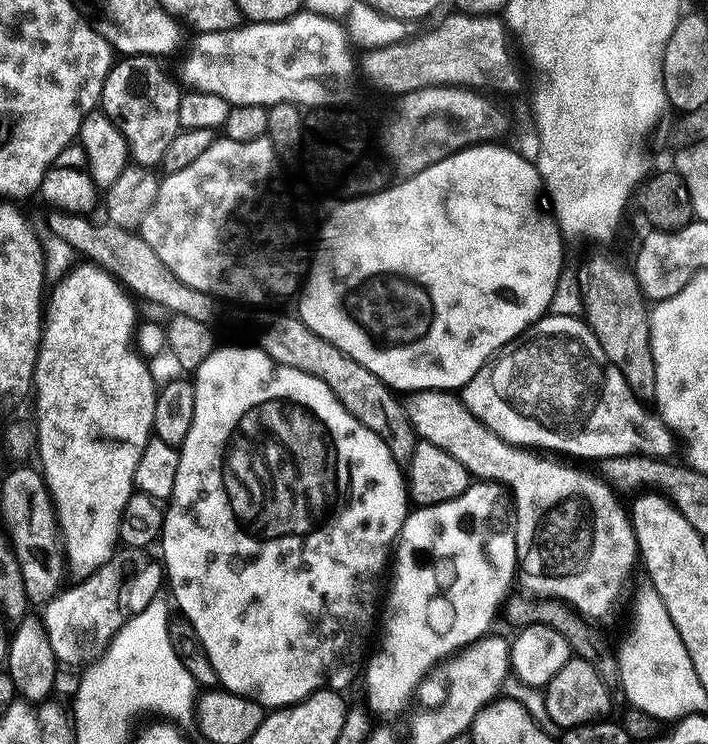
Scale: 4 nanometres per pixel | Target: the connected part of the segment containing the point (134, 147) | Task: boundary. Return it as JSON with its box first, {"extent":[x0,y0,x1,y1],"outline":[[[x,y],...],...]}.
{"extent":[99,56,182,166],"outline":[[[124,56],[113,63],[102,86],[99,107],[122,130],[128,143],[129,157],[137,164],[156,166],[161,163],[174,138],[182,129],[178,122],[181,85],[163,68],[155,56]]]}

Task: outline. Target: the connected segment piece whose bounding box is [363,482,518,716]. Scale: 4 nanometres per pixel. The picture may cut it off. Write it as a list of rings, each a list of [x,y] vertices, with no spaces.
[[[472,482],[461,496],[450,498],[441,504],[417,507],[409,511],[408,517],[404,519],[394,545],[396,577],[388,588],[388,609],[385,612],[383,609],[382,612],[384,637],[381,638],[376,653],[367,657],[366,667],[363,669],[364,696],[368,699],[369,713],[377,712],[380,716],[398,715],[411,702],[424,675],[439,660],[447,661],[453,654],[467,649],[468,645],[493,631],[492,623],[499,612],[501,615],[510,596],[508,591],[512,588],[512,579],[518,576],[516,540],[506,523],[506,504],[505,501],[504,504],[500,501],[500,492],[501,489],[491,482]]]

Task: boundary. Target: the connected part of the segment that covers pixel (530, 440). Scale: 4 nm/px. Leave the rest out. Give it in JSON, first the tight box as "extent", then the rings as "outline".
{"extent":[464,314,677,462],"outline":[[[545,314],[536,321],[534,328],[531,334],[519,337],[511,347],[482,365],[474,378],[464,385],[464,405],[479,420],[506,442],[519,444],[522,448],[563,454],[568,458],[581,456],[584,460],[603,462],[612,456],[650,456],[654,460],[671,457],[677,440],[672,429],[655,411],[644,409],[647,407],[633,394],[626,378],[622,378],[610,358],[606,358],[598,338],[583,319]]]}

